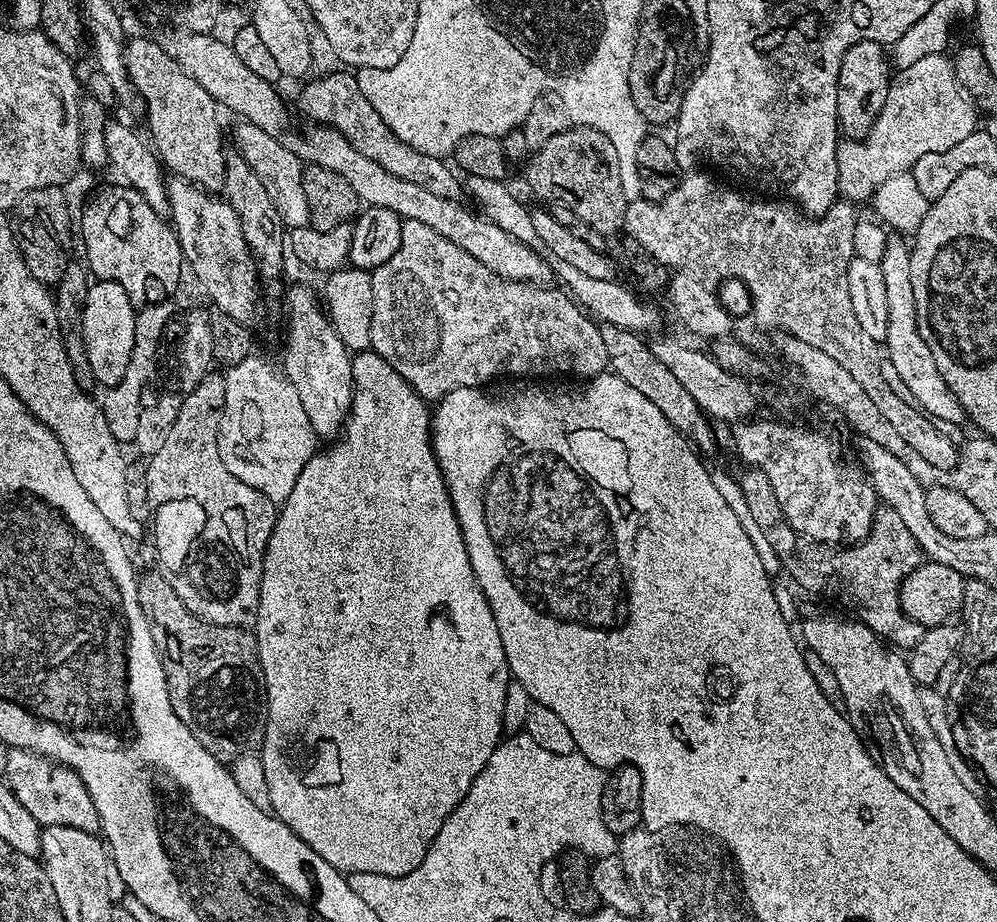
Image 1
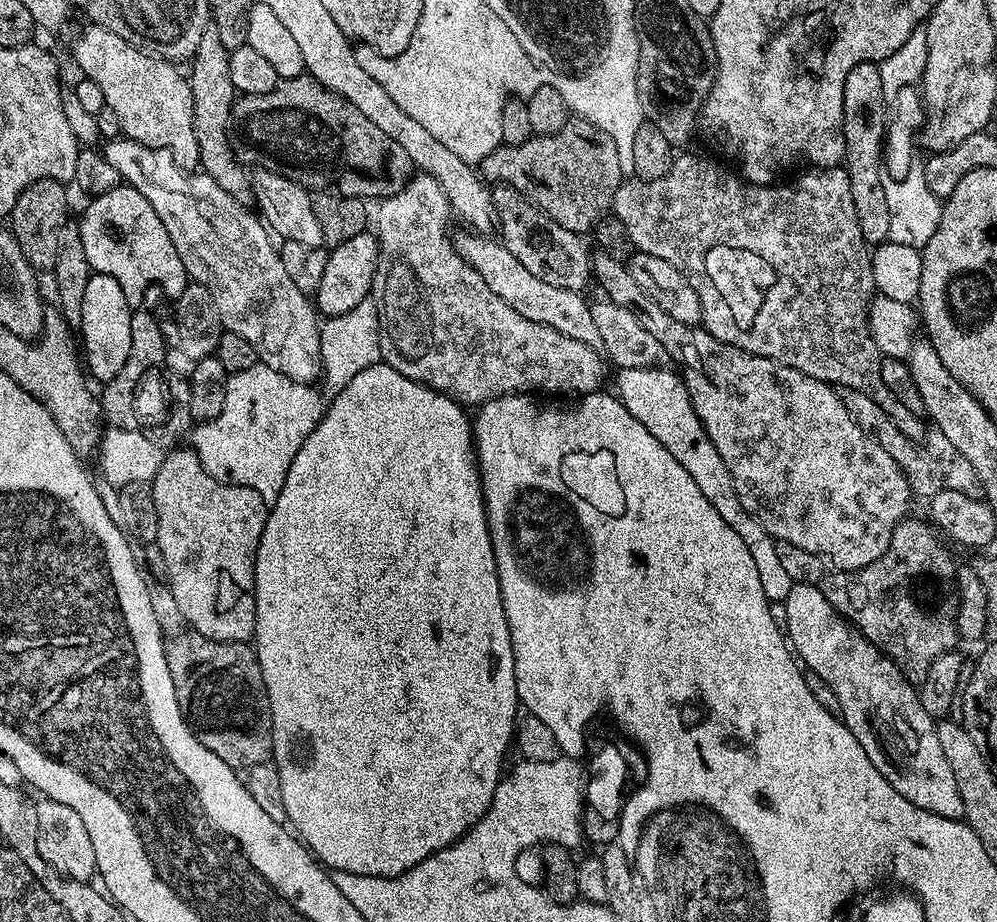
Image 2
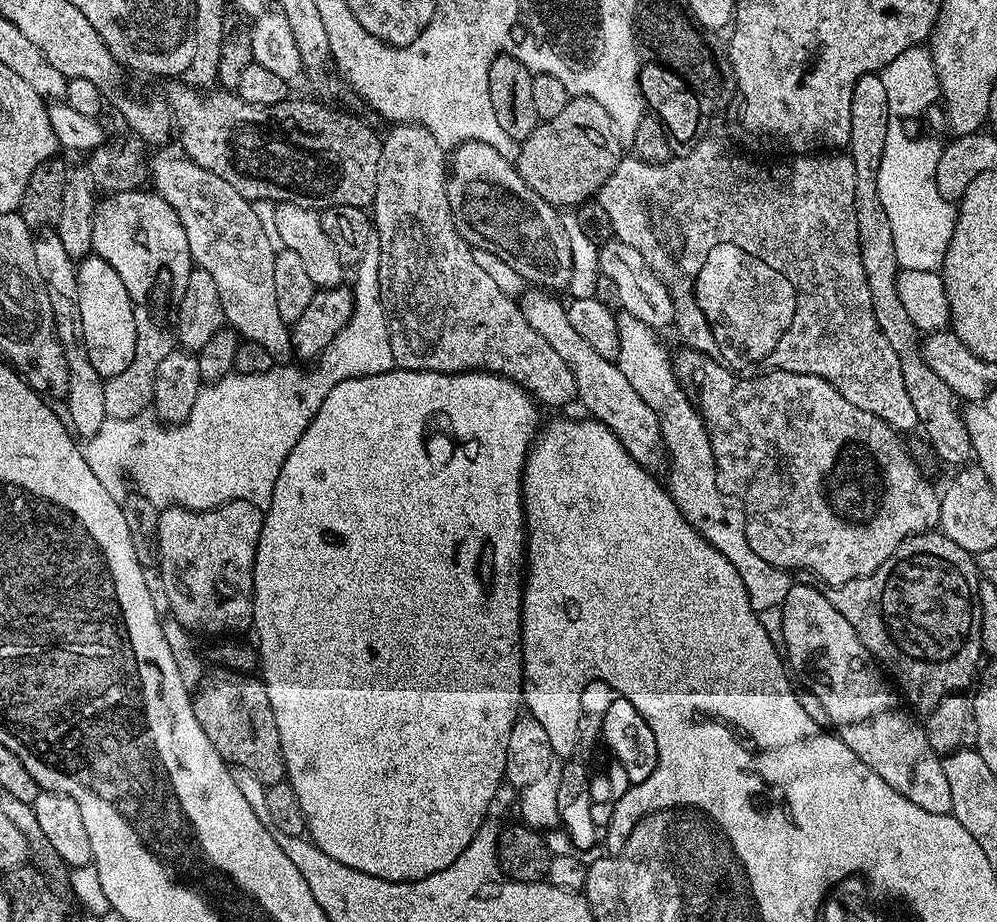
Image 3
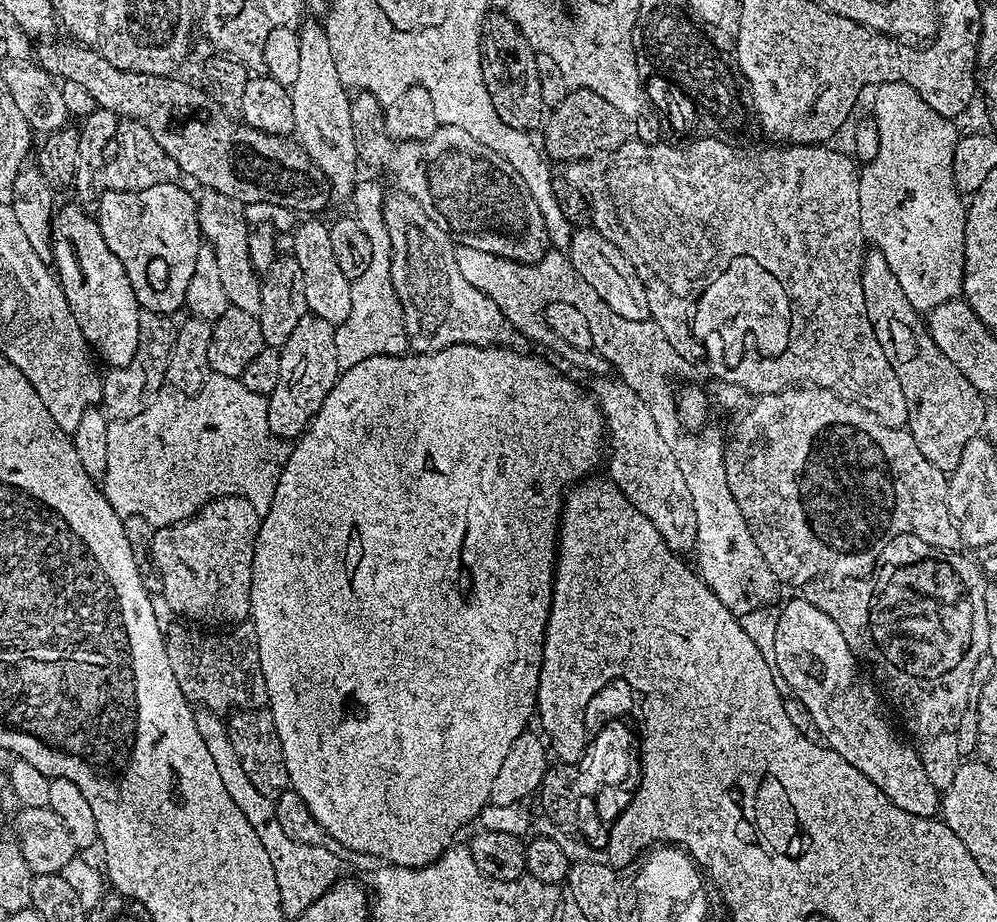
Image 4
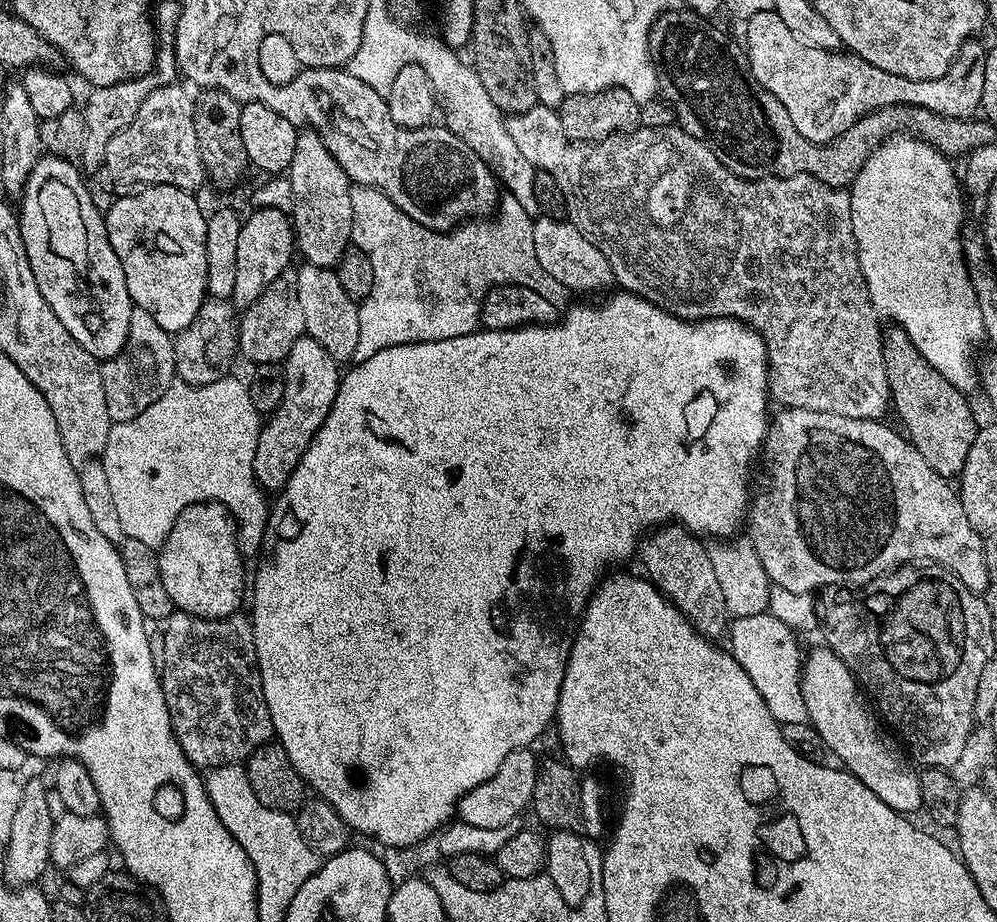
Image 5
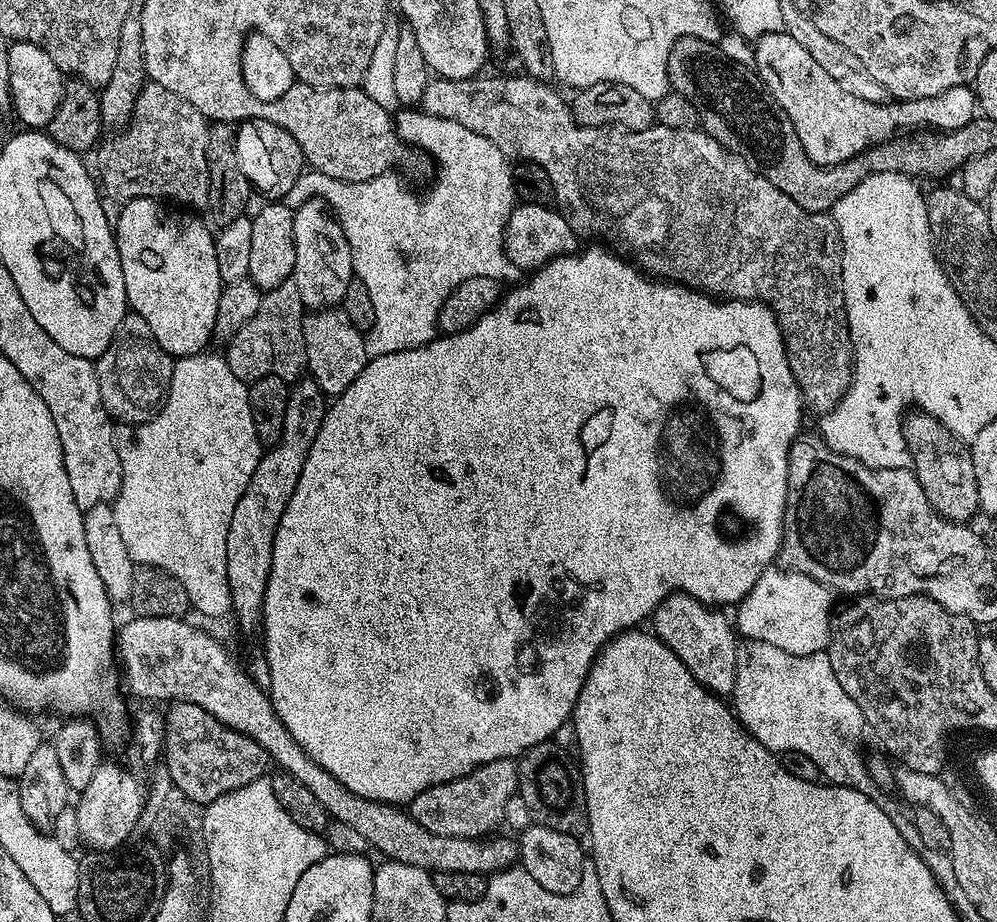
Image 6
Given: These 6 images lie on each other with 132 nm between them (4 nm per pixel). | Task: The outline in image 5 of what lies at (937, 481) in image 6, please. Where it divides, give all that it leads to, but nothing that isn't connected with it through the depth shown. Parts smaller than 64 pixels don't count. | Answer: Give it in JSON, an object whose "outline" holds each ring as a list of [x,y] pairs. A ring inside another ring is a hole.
{"outline":[[[892,326],[889,329],[884,336],[884,361],[888,371],[890,404],[894,416],[896,412],[900,419],[899,427],[936,473],[949,478],[957,477],[965,466],[966,454],[970,454],[970,446],[978,431],[976,416],[968,405],[969,397],[946,382],[938,370],[924,361],[914,342],[910,342],[901,328]]]}

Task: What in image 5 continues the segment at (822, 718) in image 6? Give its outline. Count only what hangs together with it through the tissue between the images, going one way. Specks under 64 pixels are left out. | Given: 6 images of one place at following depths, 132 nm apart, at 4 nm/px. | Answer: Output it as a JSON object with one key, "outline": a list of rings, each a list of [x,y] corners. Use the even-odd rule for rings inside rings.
{"outline":[[[769,611],[762,614],[735,617],[730,624],[730,636],[731,632],[730,651],[732,657],[738,662],[738,666],[742,666],[742,670],[746,670],[746,674],[750,674],[750,682],[754,682],[758,694],[762,694],[762,698],[774,719],[780,725],[807,721],[808,711],[806,710],[806,702],[802,698],[802,686],[800,685],[802,651],[800,652],[800,644],[796,641],[798,639],[797,633],[778,618],[774,618]]]}

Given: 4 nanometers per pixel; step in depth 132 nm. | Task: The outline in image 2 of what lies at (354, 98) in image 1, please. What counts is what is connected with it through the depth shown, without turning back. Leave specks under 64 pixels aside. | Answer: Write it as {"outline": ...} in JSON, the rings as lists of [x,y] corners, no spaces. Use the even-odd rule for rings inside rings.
{"outline":[[[307,74],[281,80],[274,90],[257,96],[240,96],[232,105],[232,123],[236,157],[241,164],[252,166],[257,160],[261,169],[281,172],[286,178],[298,182],[309,190],[331,190],[341,196],[357,198],[383,198],[399,192],[414,175],[414,165],[410,154],[389,138],[383,130],[378,130],[358,106],[346,102],[338,94],[322,86]]]}

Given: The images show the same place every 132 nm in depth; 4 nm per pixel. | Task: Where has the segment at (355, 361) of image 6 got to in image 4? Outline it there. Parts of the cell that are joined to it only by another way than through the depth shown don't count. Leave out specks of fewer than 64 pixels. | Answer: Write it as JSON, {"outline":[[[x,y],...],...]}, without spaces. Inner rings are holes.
{"outline":[[[308,218],[305,224],[300,224],[296,228],[296,233],[292,236],[291,255],[295,256],[298,266],[304,275],[304,289],[306,290],[306,302],[308,312],[313,316],[318,316],[330,322],[333,326],[338,326],[346,322],[350,314],[350,290],[352,281],[342,274],[338,262],[334,256],[334,246],[332,245],[332,233],[329,225],[319,224],[316,218]]]}

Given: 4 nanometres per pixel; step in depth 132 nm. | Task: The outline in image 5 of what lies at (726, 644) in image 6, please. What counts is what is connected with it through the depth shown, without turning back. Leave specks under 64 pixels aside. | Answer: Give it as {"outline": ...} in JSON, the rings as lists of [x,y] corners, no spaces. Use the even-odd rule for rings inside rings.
{"outline":[[[660,526],[641,539],[638,545],[638,560],[644,563],[643,571],[647,579],[676,605],[677,610],[701,636],[720,638],[716,636],[722,635],[723,632],[725,635],[730,624],[726,598],[722,598],[722,585],[714,574],[711,551],[699,543],[703,544],[683,527]]]}

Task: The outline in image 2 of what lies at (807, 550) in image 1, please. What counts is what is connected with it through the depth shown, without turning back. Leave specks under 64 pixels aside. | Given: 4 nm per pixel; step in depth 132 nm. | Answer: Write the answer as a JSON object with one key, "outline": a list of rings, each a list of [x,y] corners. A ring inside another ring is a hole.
{"outline":[[[912,519],[900,521],[882,558],[856,572],[829,570],[821,557],[790,546],[785,540],[779,541],[776,549],[792,581],[814,586],[857,632],[879,652],[895,660],[909,684],[918,686],[926,678],[926,670],[930,670],[934,658],[957,647],[958,564],[952,561],[945,541],[927,519]]]}

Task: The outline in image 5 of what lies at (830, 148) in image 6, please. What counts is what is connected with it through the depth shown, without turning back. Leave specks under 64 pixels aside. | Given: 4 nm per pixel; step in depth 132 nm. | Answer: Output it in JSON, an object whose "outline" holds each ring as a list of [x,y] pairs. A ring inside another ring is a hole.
{"outline":[[[776,12],[754,14],[745,28],[748,28],[744,32],[748,43],[746,63],[753,78],[786,106],[786,114],[790,114],[798,134],[810,142],[832,143],[863,116],[882,108],[882,100],[908,104],[912,80],[909,84],[900,84],[900,76],[870,66],[861,56],[806,46],[801,40],[795,40]]]}

